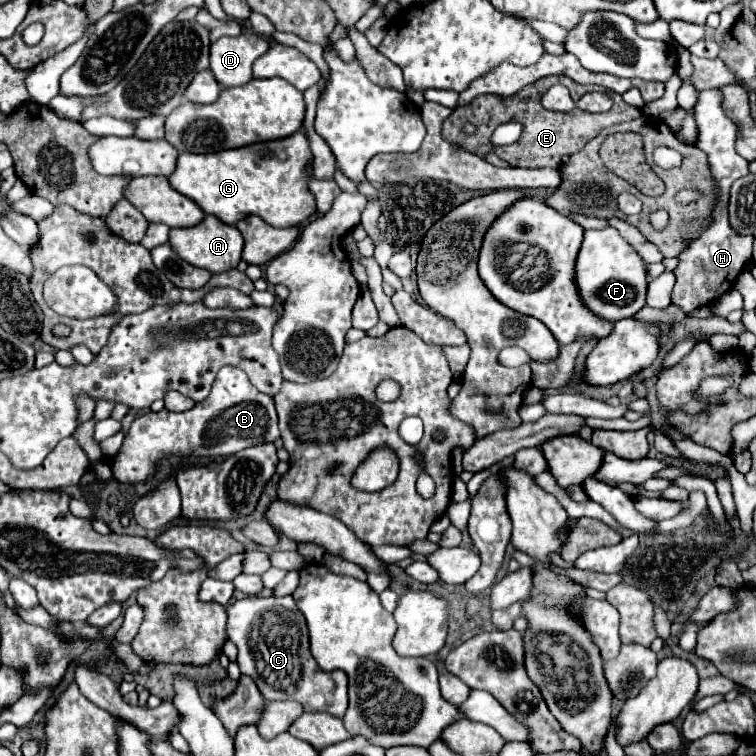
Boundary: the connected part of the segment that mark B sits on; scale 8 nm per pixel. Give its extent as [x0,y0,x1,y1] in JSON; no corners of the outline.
[110,366,280,482]

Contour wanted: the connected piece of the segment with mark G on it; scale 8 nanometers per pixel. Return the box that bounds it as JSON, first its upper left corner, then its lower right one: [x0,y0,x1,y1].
[168,132,316,226]

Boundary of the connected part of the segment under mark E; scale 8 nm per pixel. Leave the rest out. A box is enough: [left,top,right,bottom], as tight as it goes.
[442,76,642,168]

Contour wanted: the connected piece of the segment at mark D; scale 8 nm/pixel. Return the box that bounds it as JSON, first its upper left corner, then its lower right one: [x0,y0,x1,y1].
[210,32,268,86]

